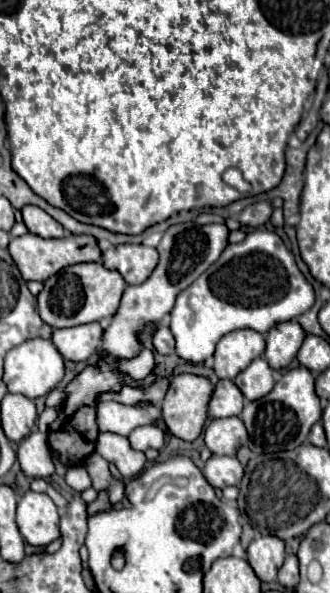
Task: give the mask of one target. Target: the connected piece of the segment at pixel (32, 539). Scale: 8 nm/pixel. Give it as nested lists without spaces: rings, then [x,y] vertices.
[[[27,491],[17,501],[17,527],[27,543],[45,547],[59,539],[59,513],[47,493]]]

